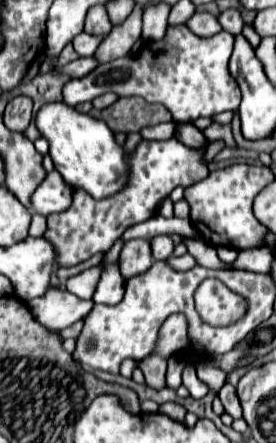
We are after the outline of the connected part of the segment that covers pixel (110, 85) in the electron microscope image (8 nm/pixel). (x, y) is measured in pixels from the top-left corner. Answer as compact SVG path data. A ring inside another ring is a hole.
M187 26L167 28L165 40L145 44L137 56L99 64L95 72L69 80L63 86L63 102L67 106L77 106L81 102L91 102L105 92L141 96L149 104L163 104L173 114L175 122L193 122L199 116L215 116L225 110L237 112L241 92L227 70L231 52L233 36L225 30L211 38L199 38ZM159 46L165 48L159 50Z

